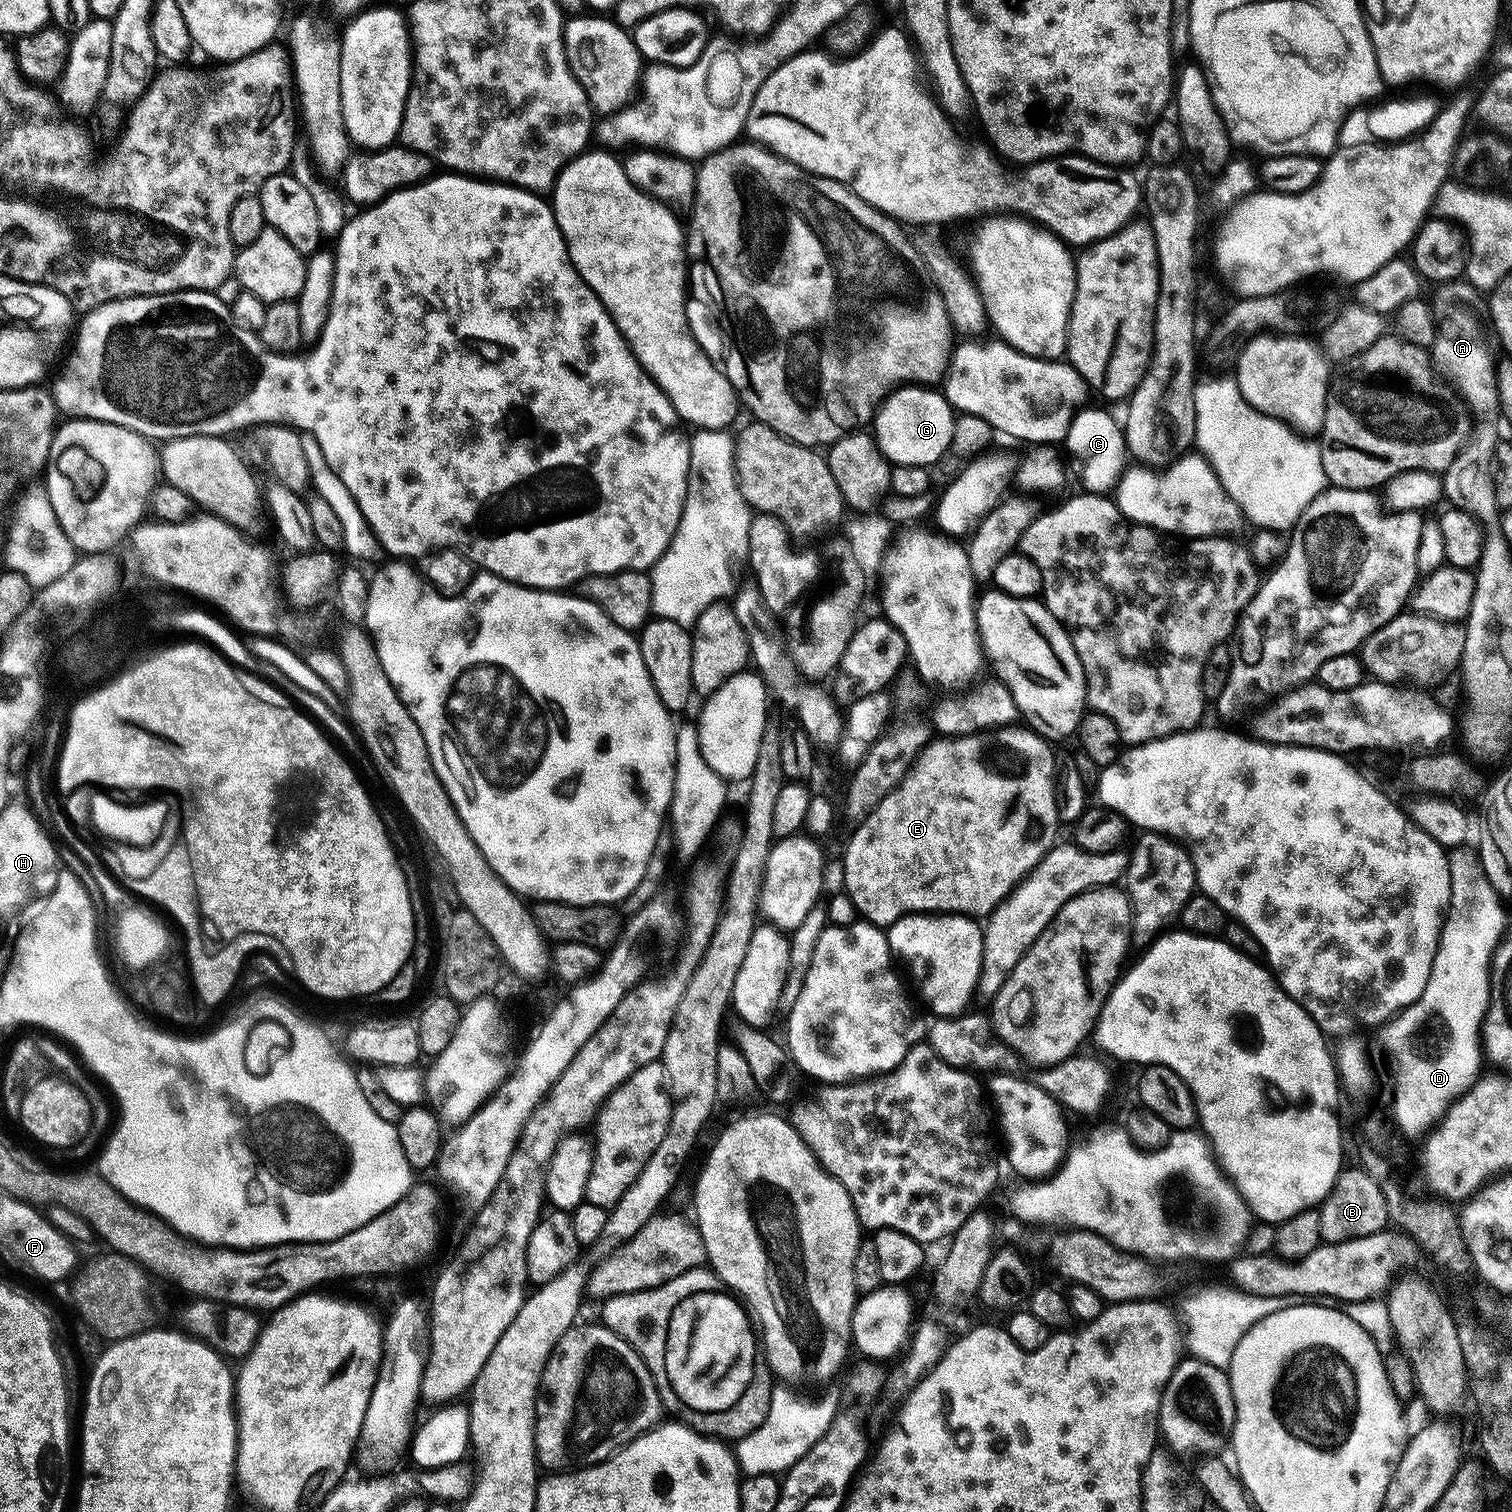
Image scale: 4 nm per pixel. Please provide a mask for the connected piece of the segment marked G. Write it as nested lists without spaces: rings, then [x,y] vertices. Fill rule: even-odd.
[[[901,386],[876,409],[874,435],[880,453],[893,465],[937,464],[950,446],[956,416],[943,391],[932,386]]]

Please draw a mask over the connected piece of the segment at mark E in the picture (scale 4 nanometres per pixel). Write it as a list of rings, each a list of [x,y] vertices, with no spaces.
[[[1008,726],[997,731],[1000,733],[996,736],[996,756],[1000,760],[992,760],[992,740],[988,736],[980,736],[984,734],[965,734],[951,738],[936,738],[940,740],[933,739],[917,758],[904,780],[860,820],[865,819],[853,830],[852,837],[849,838],[848,845],[844,848],[842,863],[844,892],[852,899],[857,913],[867,923],[887,926],[893,924],[898,918],[911,916],[914,912],[987,918],[1031,874],[1034,868],[1042,862],[1044,855],[1057,843],[1056,827],[1061,827],[1062,821],[1056,809],[1058,791],[1056,756],[1052,753],[1051,746],[1047,744],[1049,741],[1039,731],[1036,733],[1024,728],[1012,727],[1016,726]]]

